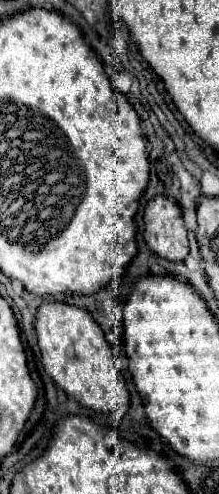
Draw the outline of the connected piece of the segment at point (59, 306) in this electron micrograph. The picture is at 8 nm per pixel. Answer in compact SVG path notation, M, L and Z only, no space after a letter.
M44 301L34 321L41 362L49 377L64 391L66 400L74 398L80 405L111 414L120 420L128 410L128 390L120 373L111 345L92 315L76 305Z

